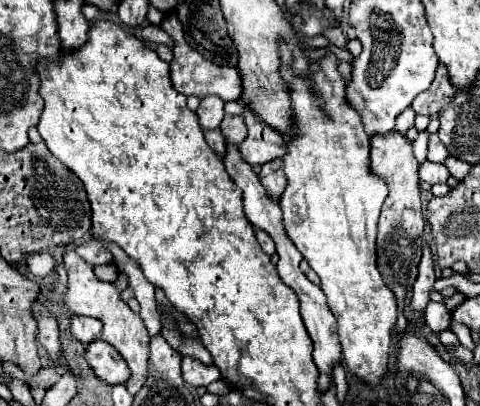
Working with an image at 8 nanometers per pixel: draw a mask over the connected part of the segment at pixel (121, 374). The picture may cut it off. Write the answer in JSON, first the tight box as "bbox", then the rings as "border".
{"bbox":[84,340,130,386],"border":[[[104,340],[90,342],[86,346],[84,358],[92,366],[94,374],[110,386],[124,384],[130,376],[130,370],[126,366],[124,358],[110,344],[106,344]]]}

